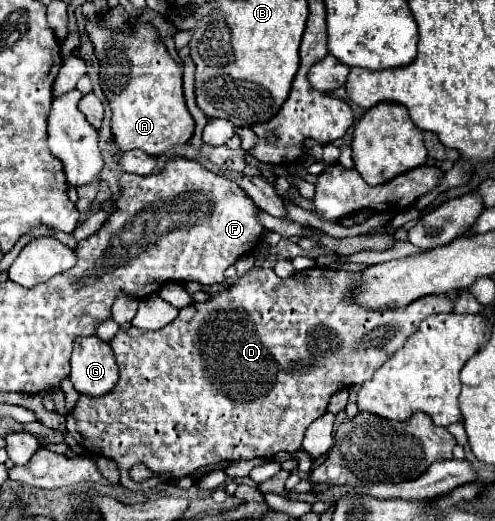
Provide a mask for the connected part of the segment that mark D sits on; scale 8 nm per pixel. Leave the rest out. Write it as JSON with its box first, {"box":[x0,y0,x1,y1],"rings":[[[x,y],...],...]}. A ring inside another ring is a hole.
{"box":[66,267,452,491],"rings":[[[312,267],[306,271],[298,271],[288,279],[280,279],[272,269],[252,269],[252,273],[238,277],[234,285],[228,285],[224,291],[210,295],[208,301],[192,303],[192,305],[180,309],[176,321],[168,323],[164,329],[156,329],[156,331],[142,331],[136,327],[130,327],[128,331],[120,329],[116,333],[116,337],[110,341],[116,361],[118,361],[118,367],[120,367],[120,379],[118,379],[116,387],[100,397],[80,395],[72,413],[66,415],[66,431],[88,453],[116,461],[118,469],[120,469],[120,485],[128,491],[154,489],[154,487],[162,485],[164,481],[176,481],[184,475],[192,475],[198,467],[204,467],[204,465],[236,463],[236,461],[254,459],[254,457],[272,457],[280,451],[288,451],[288,453],[300,451],[302,437],[304,437],[308,425],[326,413],[328,401],[336,391],[346,389],[350,385],[362,385],[364,381],[368,381],[374,375],[374,371],[380,369],[382,363],[386,359],[390,359],[404,345],[406,337],[418,329],[422,319],[426,319],[428,315],[434,315],[434,313],[450,313],[452,311],[450,295],[426,295],[426,297],[412,301],[410,305],[406,305],[402,309],[398,309],[398,307],[390,307],[390,309],[362,307],[356,301],[352,301],[354,289],[358,289],[360,279],[362,279],[362,273],[348,273],[348,271],[340,271],[340,269],[328,269],[328,267]],[[134,463],[146,463],[154,475],[146,483],[134,483],[128,477],[128,471]]]}

